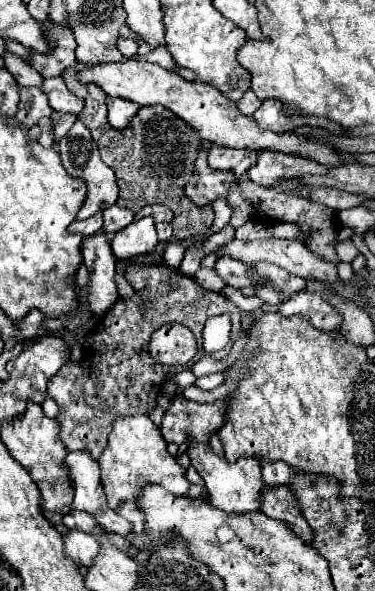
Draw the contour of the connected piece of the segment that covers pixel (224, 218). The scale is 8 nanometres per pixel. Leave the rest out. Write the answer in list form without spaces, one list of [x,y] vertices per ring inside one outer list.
[[[224,199],[214,201],[212,207],[214,207],[214,213],[216,213],[216,219],[214,219],[214,225],[210,227],[210,233],[216,233],[216,231],[220,231],[222,227],[226,227],[230,223],[232,211],[230,211],[230,207],[228,207],[228,203]]]

